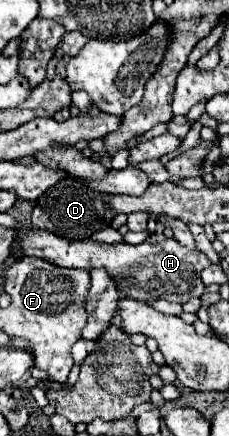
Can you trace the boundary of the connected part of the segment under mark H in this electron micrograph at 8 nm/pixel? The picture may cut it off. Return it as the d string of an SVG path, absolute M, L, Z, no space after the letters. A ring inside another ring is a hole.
M32 229L24 237L18 237L16 243L20 245L20 249L24 249L24 255L42 257L60 267L76 267L86 271L94 267L106 267L108 273L116 279L116 285L122 291L122 295L138 301L166 299L174 303L186 303L190 295L184 295L184 289L188 289L188 293L200 289L198 275L202 269L212 265L202 251L184 247L176 239L166 239L162 233L152 233L140 245L128 245L128 243L112 245L112 243L98 243L92 239L72 241L50 231Z

